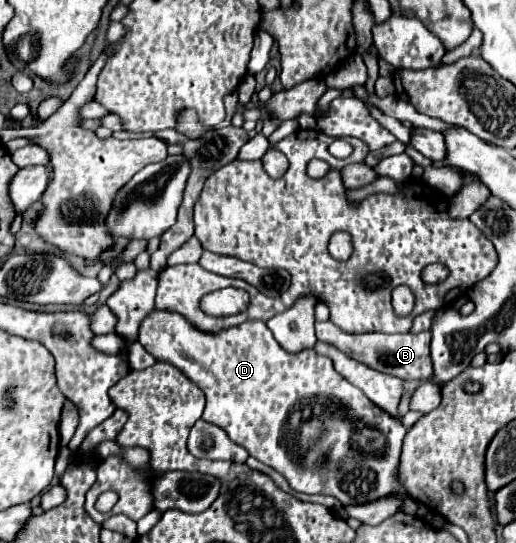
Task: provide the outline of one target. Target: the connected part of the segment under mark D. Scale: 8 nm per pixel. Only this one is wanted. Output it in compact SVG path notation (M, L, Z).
M153 309L141 321L139 343L157 361L175 365L205 393L207 409L203 413L203 419L225 429L227 435L243 445L251 457L277 469L289 481L291 489L301 493L333 495L343 505L357 505L389 493L399 493L401 497L405 497L405 503L401 507L405 513L419 513L419 517L429 513L427 507L411 501L411 497L405 493L405 489L401 489L401 485L397 485L395 479L401 441L407 429L387 411L381 411L373 401L369 401L345 377L341 377L327 357L317 355L313 349L287 353L275 341L269 327L261 321L249 321L237 327L221 329L217 333L201 333L201 329L185 321L181 313L159 309Z

